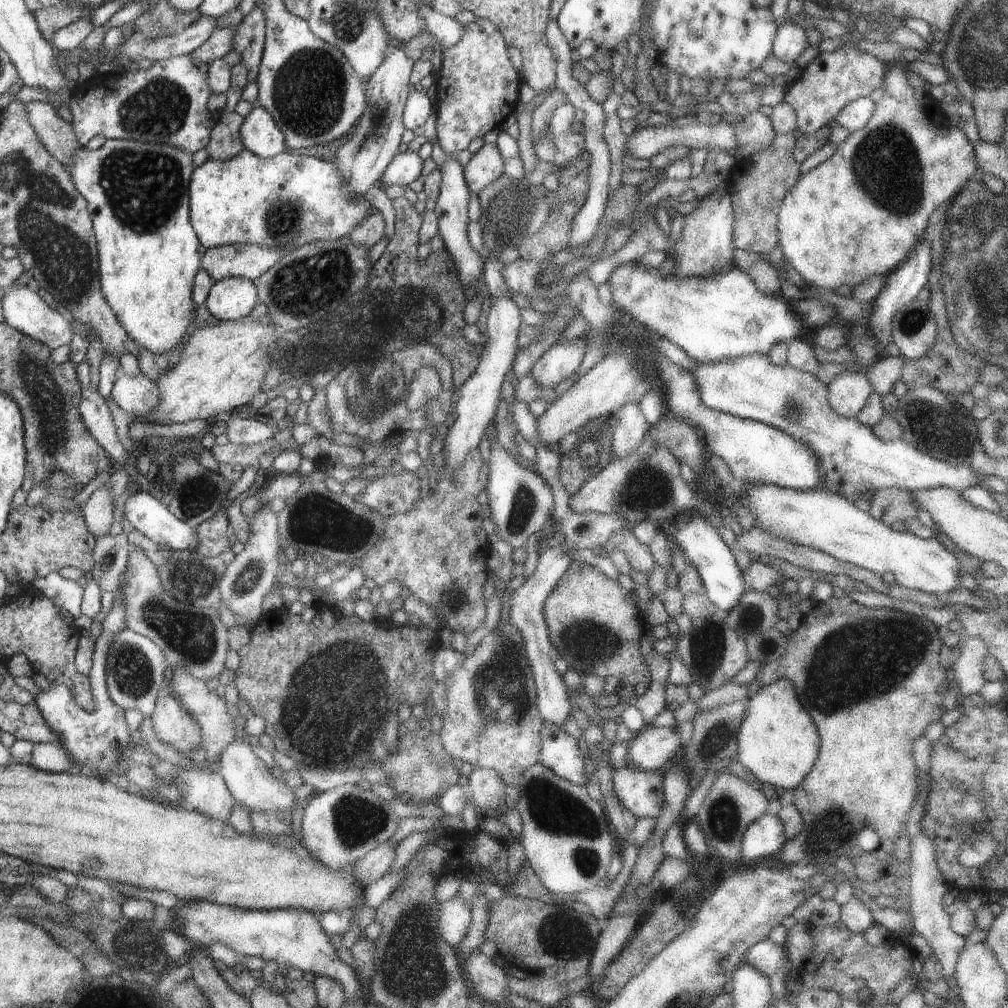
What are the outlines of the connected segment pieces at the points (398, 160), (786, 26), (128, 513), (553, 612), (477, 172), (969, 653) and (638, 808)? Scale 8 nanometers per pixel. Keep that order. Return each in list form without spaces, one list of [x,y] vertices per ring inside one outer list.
[[[414,151],[398,152],[394,160],[380,178],[383,187],[398,184],[404,188],[414,182],[422,174],[424,159]]]
[[[784,23],[781,24],[780,30],[776,30],[772,52],[779,60],[794,64],[808,46],[810,44],[806,38],[805,28],[792,23]]]
[[[148,489],[132,492],[124,502],[124,510],[122,516],[125,515],[127,520],[132,524],[134,530],[144,534],[150,538],[152,542],[161,546],[172,548],[173,551],[195,551],[196,546],[200,544],[197,528],[190,528],[188,524],[184,524],[182,520],[178,520],[170,509],[167,507],[165,500]]]
[[[571,562],[544,605],[550,640],[567,666],[579,674],[611,674],[623,685],[631,683],[636,692],[643,692],[654,676],[654,661],[648,662],[648,618],[634,606],[636,594],[612,578],[612,572],[601,571],[599,566]]]
[[[486,142],[478,152],[472,154],[464,166],[464,176],[472,192],[480,192],[504,174],[504,158],[496,144]]]
[[[965,637],[956,650],[954,670],[958,692],[963,697],[979,693],[984,683],[983,661],[988,655],[984,640],[976,637]]]
[[[629,767],[612,770],[612,790],[622,806],[637,818],[657,818],[665,799],[664,773]]]

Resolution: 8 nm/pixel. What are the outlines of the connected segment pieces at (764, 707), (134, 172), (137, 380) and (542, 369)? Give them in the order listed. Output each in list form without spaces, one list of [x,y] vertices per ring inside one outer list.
[[[780,678],[748,697],[748,714],[735,737],[736,760],[760,782],[794,790],[806,780],[820,754],[820,735],[790,680]]]
[[[107,139],[103,146],[93,151],[82,145],[78,146],[74,150],[74,154],[70,156],[68,170],[71,171],[71,178],[74,180],[76,190],[87,199],[88,210],[91,213],[91,218],[94,220],[96,242],[98,243],[100,286],[107,302],[111,305],[111,309],[115,311],[116,318],[122,323],[128,336],[139,347],[150,350],[152,354],[164,354],[164,352],[172,350],[176,344],[182,346],[180,340],[182,340],[184,332],[190,326],[190,316],[188,314],[194,308],[194,304],[192,304],[193,298],[190,298],[190,294],[194,294],[192,280],[195,280],[196,274],[202,268],[202,258],[198,254],[201,242],[196,234],[195,227],[191,223],[190,184],[191,175],[195,172],[192,155],[185,150],[180,150],[180,148],[168,146],[168,144]]]
[[[118,367],[112,398],[130,417],[148,416],[152,410],[158,408],[160,396],[158,386],[141,373],[139,376],[130,376],[123,368]]]
[[[583,336],[573,338],[571,340],[564,340],[564,342],[554,342],[554,344],[544,352],[544,354],[537,360],[529,373],[540,386],[544,388],[554,388],[558,383],[567,378],[570,378],[582,364],[584,354],[586,354],[586,344],[589,337]]]

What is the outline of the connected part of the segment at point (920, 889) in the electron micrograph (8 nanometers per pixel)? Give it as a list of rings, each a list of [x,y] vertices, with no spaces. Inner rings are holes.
[[[925,831],[911,840],[911,871],[910,871],[910,910],[913,930],[926,939],[932,955],[938,960],[942,975],[950,987],[954,985],[955,972],[959,962],[962,947],[966,939],[953,931],[952,916],[948,915],[943,904],[944,894],[951,888],[946,883],[942,873],[936,866],[935,847],[932,837]]]

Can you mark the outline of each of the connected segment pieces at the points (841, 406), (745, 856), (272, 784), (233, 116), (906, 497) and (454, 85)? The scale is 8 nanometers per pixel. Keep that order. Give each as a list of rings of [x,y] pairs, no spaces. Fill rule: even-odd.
[[[840,372],[827,385],[830,391],[830,405],[836,414],[844,417],[856,418],[860,410],[867,406],[872,395],[872,386],[869,379],[857,372]]]
[[[766,813],[750,824],[742,836],[742,862],[752,863],[760,858],[768,858],[783,850],[786,842],[783,822],[776,815]]]
[[[239,738],[234,740],[220,757],[219,773],[222,775],[226,786],[230,789],[235,802],[248,810],[258,812],[272,812],[272,810],[286,810],[297,804],[294,791],[278,780],[266,764],[254,753],[253,739]]]
[[[234,111],[221,116],[220,122],[215,124],[214,132],[211,133],[210,144],[205,148],[208,152],[208,159],[226,162],[245,149],[240,140],[242,120],[244,117]]]
[[[898,487],[875,490],[872,500],[865,507],[872,518],[880,519],[888,526],[916,518],[919,511],[914,506],[912,491]]]
[[[477,18],[464,26],[464,36],[442,54],[434,83],[437,142],[446,154],[462,152],[475,138],[484,137],[510,116],[518,104],[520,80],[508,56],[507,39],[499,26]]]

